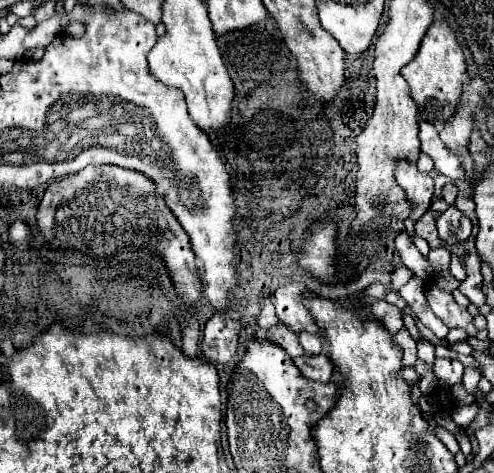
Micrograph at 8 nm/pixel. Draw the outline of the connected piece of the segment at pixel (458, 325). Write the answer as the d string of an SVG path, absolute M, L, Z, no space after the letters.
M429 281L425 297L427 297L433 313L449 329L463 329L463 331L467 331L467 335L477 335L477 327L473 325L473 317L469 315L469 311L465 307L457 305L457 301L453 299L451 293L437 289L437 285L433 281Z

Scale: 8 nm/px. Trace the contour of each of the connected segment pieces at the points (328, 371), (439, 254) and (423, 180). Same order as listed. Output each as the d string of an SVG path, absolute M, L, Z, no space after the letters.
M319 353L319 355L301 355L295 357L295 367L299 369L299 373L311 381L319 381L319 383L329 383L333 377L333 363L329 361L327 355Z
M439 247L439 249L431 249L431 253L429 253L427 259L429 259L431 267L435 269L435 273L441 273L441 271L447 271L449 269L451 253L445 247Z
M401 165L397 167L397 183L405 191L407 199L413 203L411 219L417 221L431 205L433 197L433 179L429 173L419 173L415 165Z

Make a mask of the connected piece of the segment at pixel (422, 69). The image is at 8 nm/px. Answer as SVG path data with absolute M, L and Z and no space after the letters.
M433 21L431 23L429 31L425 33L425 37L421 41L421 47L419 47L417 55L413 57L413 61L409 61L401 69L401 75L405 77L405 81L407 81L409 89L411 89L411 97L419 105L421 119L435 125L437 129L443 129L445 123L457 111L463 81L467 77L465 55L463 55L461 47L459 47L459 43L455 41L453 31L449 29L449 25L445 21Z

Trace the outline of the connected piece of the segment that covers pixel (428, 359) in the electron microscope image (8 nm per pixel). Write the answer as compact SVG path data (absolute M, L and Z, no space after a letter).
M426 340L419 341L417 343L418 358L423 359L426 363L431 365L431 370L433 371L433 363L435 361L435 347L431 343L420 343L427 342Z

